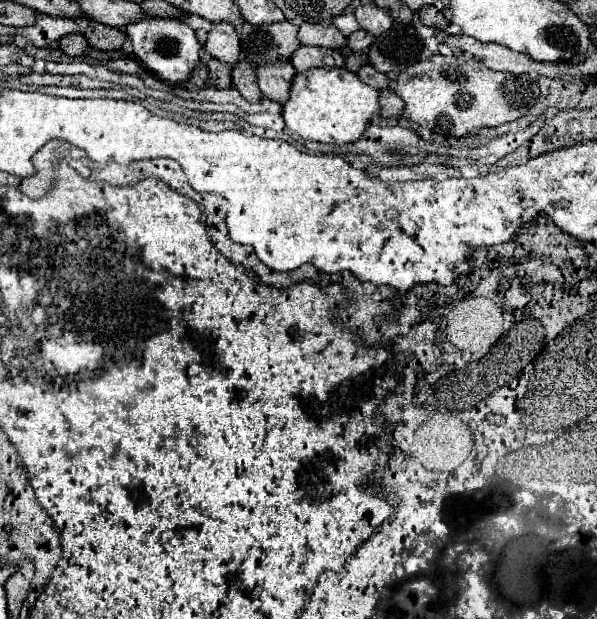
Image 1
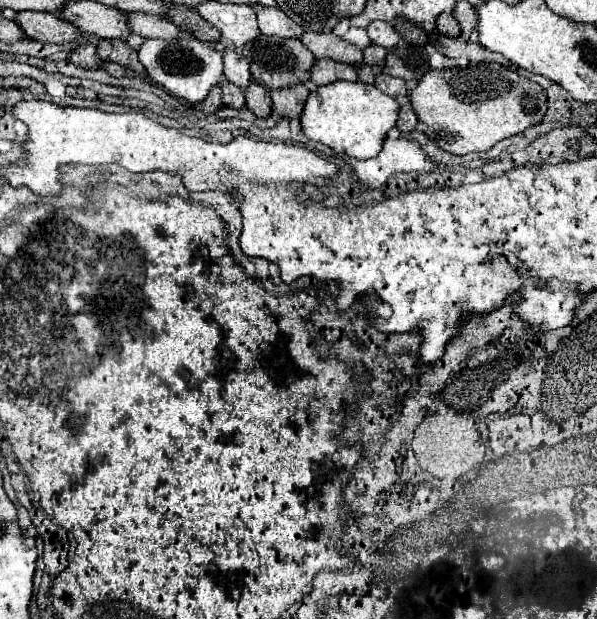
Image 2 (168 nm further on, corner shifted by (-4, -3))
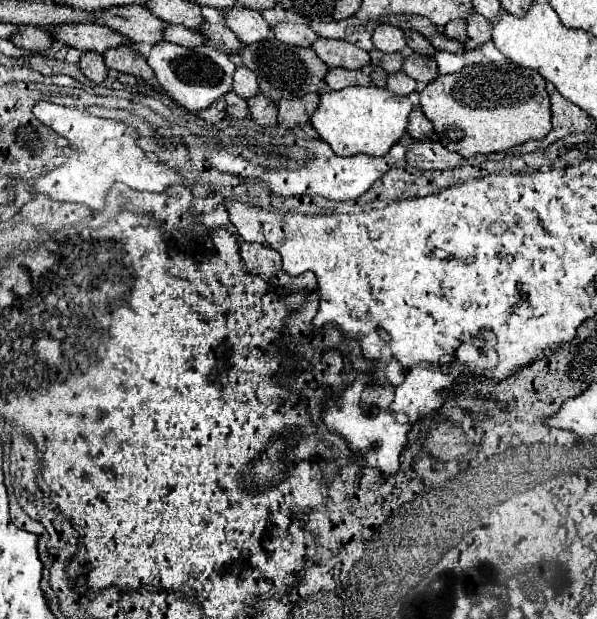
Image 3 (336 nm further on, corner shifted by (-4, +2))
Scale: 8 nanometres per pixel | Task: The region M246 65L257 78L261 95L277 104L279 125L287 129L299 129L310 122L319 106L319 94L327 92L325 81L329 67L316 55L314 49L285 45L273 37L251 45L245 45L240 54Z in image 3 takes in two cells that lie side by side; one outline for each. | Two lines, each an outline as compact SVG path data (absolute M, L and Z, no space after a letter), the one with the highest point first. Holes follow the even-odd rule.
M273 37L251 45L245 45L240 54L257 78L261 95L275 104L285 99L301 98L308 93L321 94L328 91L325 81L329 67L316 55L314 49L285 45Z
M308 93L301 98L285 99L277 103L279 125L287 129L299 129L300 125L310 122L312 114L319 106L320 96Z

